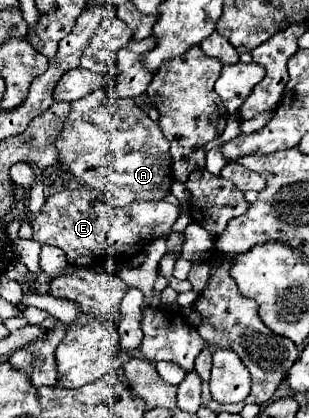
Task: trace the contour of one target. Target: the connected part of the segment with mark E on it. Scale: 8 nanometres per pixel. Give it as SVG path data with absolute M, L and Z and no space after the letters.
M75 189L51 195L31 221L31 227L33 239L41 245L63 249L69 265L97 269L109 263L129 263L129 259L145 251L147 243L168 234L178 216L179 208L167 201L139 201L127 207L113 207L97 189Z

